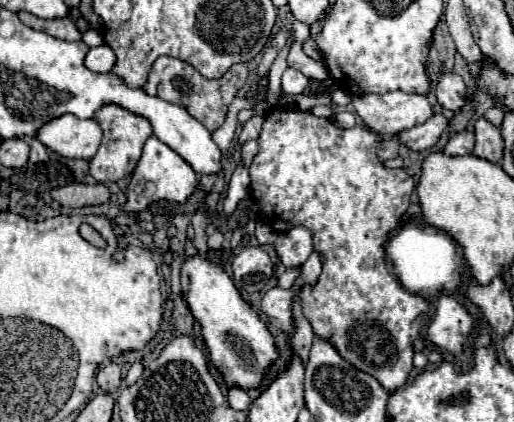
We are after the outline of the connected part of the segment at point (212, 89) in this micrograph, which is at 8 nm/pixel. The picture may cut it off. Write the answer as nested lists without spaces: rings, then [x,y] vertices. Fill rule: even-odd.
[[[163,55],[163,57],[155,59],[143,91],[151,97],[161,97],[163,101],[185,107],[187,113],[191,113],[191,117],[195,117],[207,131],[213,133],[215,129],[219,129],[223,125],[225,115],[227,115],[227,107],[235,99],[237,91],[245,85],[245,81],[247,81],[247,65],[245,63],[235,63],[219,79],[207,79],[189,63]]]

